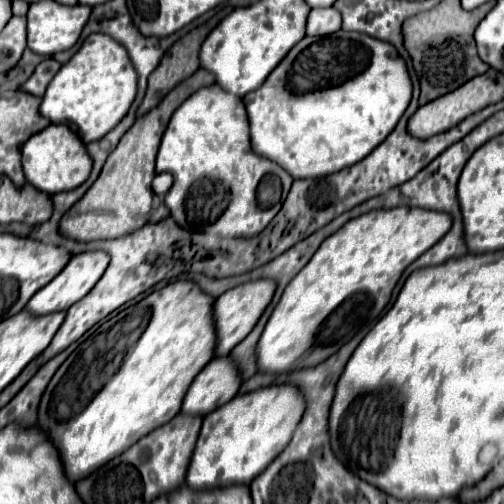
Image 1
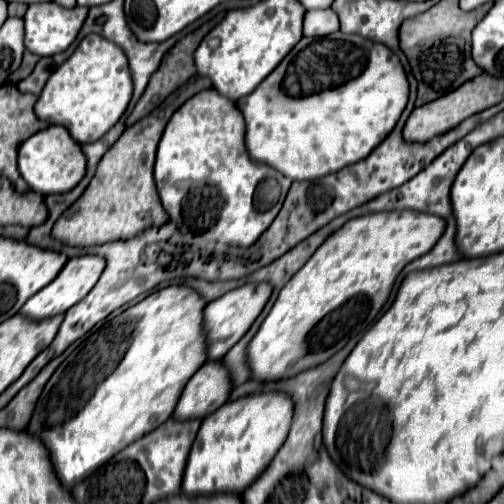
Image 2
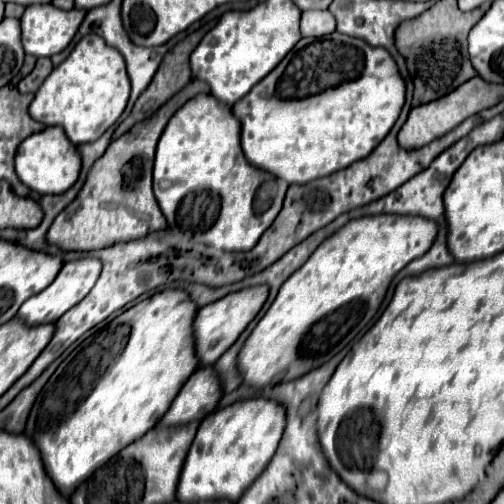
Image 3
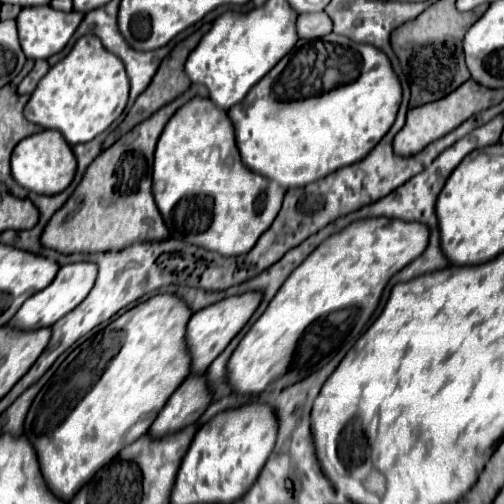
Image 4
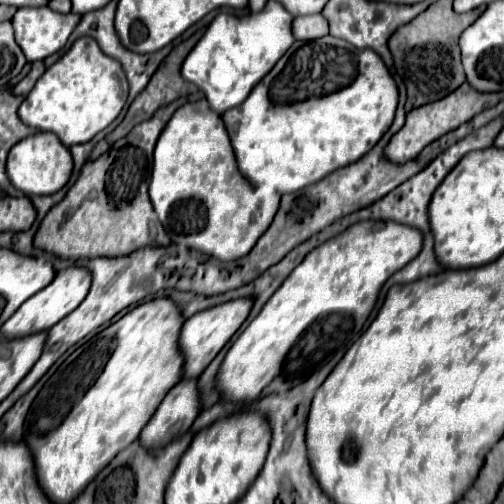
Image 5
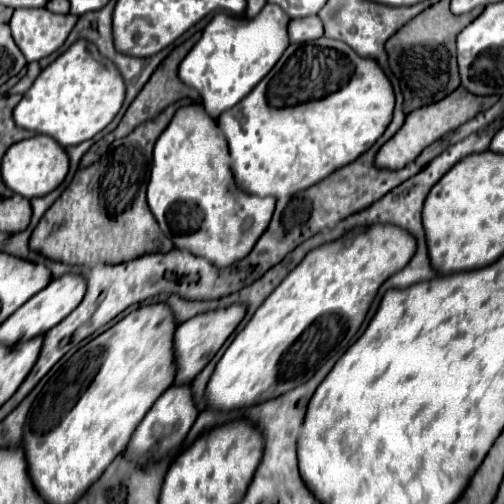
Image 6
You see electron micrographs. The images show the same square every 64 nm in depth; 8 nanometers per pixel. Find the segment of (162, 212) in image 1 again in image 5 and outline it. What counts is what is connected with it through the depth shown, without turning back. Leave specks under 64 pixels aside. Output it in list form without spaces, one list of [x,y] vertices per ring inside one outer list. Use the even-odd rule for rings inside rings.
[[[184,96],[168,106],[162,106],[150,120],[138,124],[136,128],[132,128],[132,132],[128,132],[128,136],[112,144],[108,152],[88,162],[82,168],[76,184],[66,194],[66,198],[60,204],[56,204],[42,220],[40,230],[34,238],[34,246],[54,252],[60,258],[72,260],[96,256],[124,256],[146,244],[168,246],[170,238],[148,198],[148,184],[152,176],[152,152],[160,132],[164,130],[172,114],[188,100],[190,98]]]

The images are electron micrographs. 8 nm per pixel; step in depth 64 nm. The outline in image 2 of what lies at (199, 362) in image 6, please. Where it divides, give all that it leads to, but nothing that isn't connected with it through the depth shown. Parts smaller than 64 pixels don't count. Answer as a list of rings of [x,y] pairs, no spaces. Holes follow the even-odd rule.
[[[260,282],[260,284],[244,284],[240,288],[234,288],[220,296],[218,300],[208,302],[204,310],[204,330],[208,338],[208,360],[222,360],[226,352],[250,330],[254,320],[264,310],[268,298],[272,294],[272,284]]]

